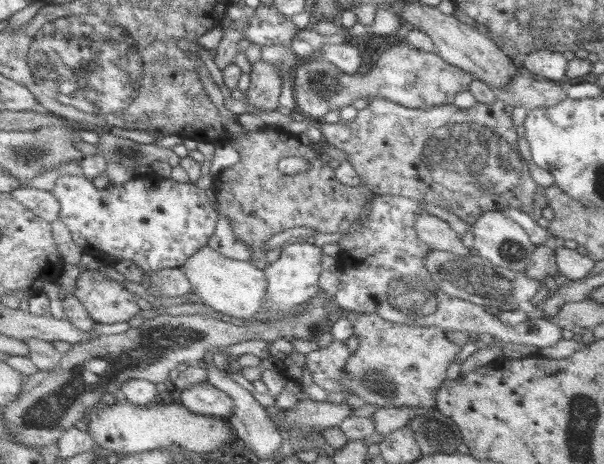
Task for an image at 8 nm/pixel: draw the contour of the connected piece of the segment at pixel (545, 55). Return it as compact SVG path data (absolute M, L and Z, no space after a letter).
M542 49L528 53L526 55L526 60L520 63L519 66L521 69L525 69L527 72L536 77L558 83L561 80L566 79L565 74L567 63L568 61L563 57L562 54L556 53L554 51L549 51L548 49Z

